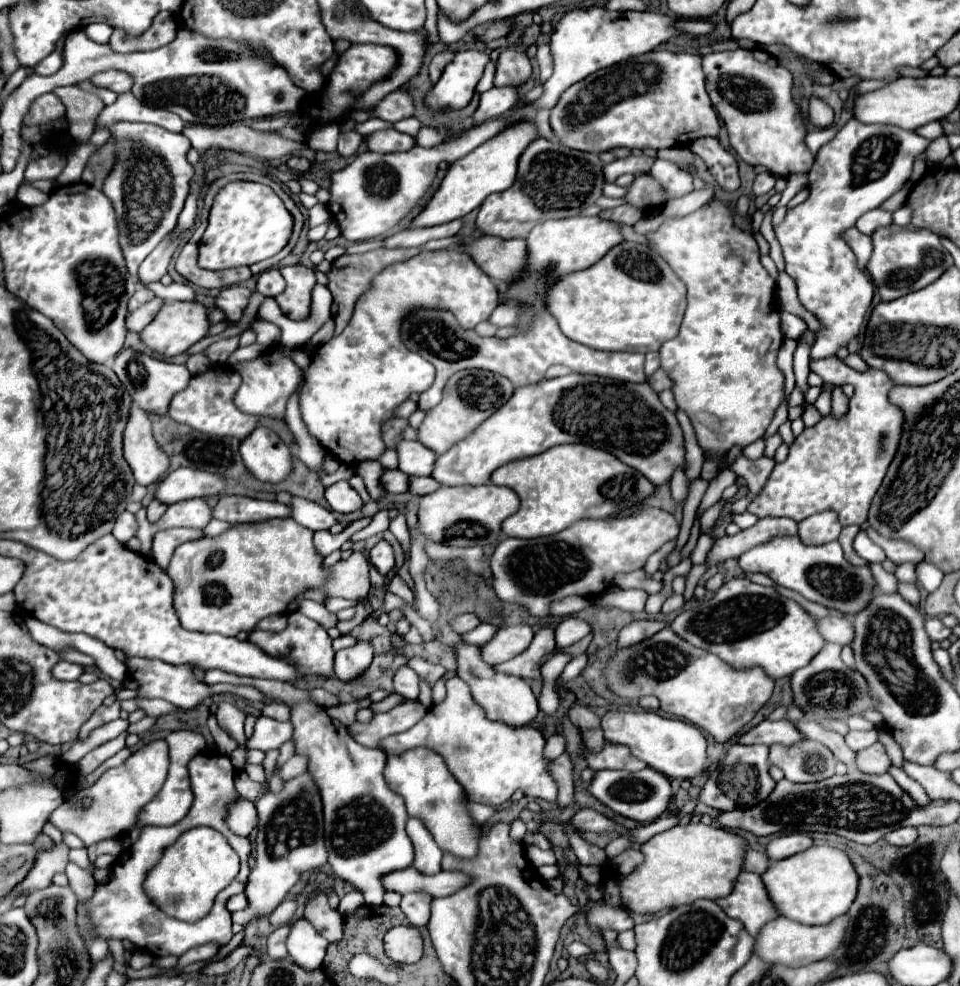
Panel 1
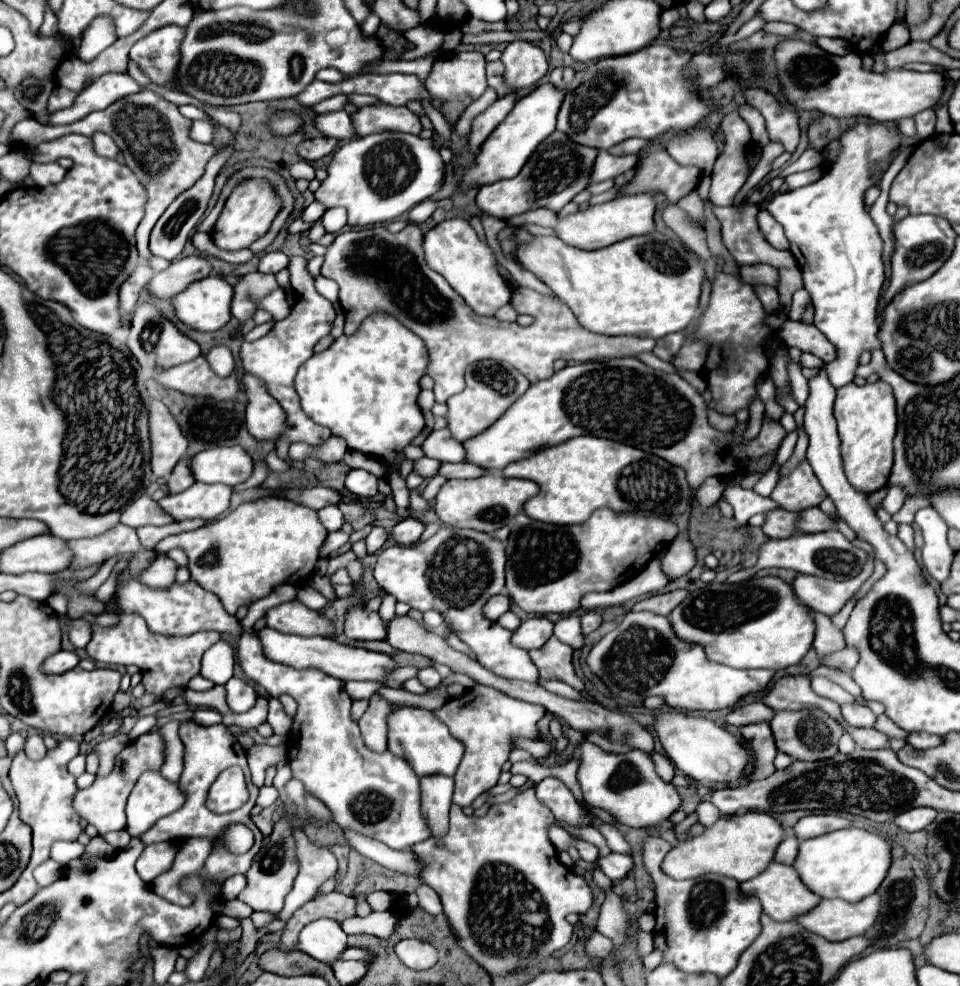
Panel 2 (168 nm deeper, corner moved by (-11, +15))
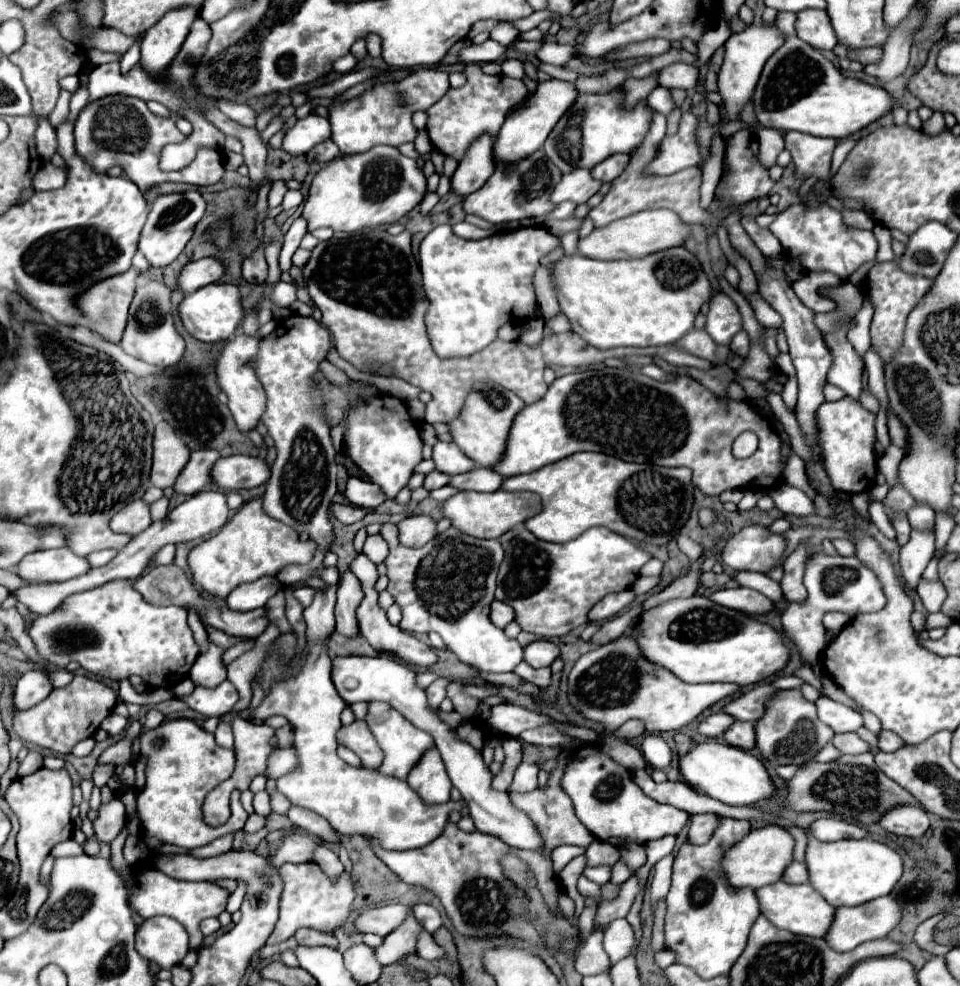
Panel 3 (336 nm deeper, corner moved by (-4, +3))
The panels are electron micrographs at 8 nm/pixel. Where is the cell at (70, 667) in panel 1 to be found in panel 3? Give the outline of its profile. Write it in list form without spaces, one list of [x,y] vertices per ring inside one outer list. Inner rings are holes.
[[[29,670],[25,672],[15,688],[15,706],[31,708],[39,704],[53,690],[47,670]]]

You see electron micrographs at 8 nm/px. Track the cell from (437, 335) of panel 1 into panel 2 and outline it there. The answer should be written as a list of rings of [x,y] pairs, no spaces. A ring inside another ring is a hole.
[[[408,224],[402,232],[392,234],[386,226],[370,226],[364,230],[350,230],[340,232],[336,240],[328,246],[324,264],[322,264],[322,276],[328,276],[340,286],[340,304],[346,314],[344,334],[354,334],[362,320],[376,312],[386,312],[394,316],[398,322],[402,322],[408,330],[412,330],[416,336],[420,336],[426,344],[430,364],[426,374],[434,380],[434,394],[436,402],[444,404],[450,396],[464,390],[464,372],[466,366],[478,360],[504,360],[510,362],[514,368],[518,368],[532,384],[546,380],[552,376],[552,364],[554,360],[574,360],[574,362],[586,362],[586,360],[598,360],[598,358],[622,358],[622,356],[636,356],[640,352],[648,352],[654,348],[654,338],[640,338],[640,336],[602,336],[588,332],[582,328],[576,320],[576,316],[570,312],[566,304],[562,304],[558,298],[550,298],[544,294],[538,294],[530,288],[516,288],[512,296],[512,306],[522,312],[534,316],[532,326],[520,326],[510,322],[500,322],[496,318],[486,316],[474,316],[470,308],[466,308],[466,302],[450,288],[450,284],[434,270],[428,268],[422,252],[422,230],[416,224]]]

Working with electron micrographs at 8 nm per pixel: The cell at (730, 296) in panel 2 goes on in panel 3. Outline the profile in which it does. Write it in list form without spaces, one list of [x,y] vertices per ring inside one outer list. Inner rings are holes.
[[[724,293],[716,294],[709,302],[705,330],[715,344],[729,346],[733,336],[741,332],[743,322],[737,304]]]

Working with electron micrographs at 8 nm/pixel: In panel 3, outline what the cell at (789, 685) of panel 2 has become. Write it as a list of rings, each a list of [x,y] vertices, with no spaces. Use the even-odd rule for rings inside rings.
[[[759,684],[757,688],[749,690],[741,698],[733,700],[731,704],[725,706],[723,712],[735,716],[735,720],[747,720],[747,722],[757,722],[763,712],[767,702],[777,694],[777,688],[771,684]]]

